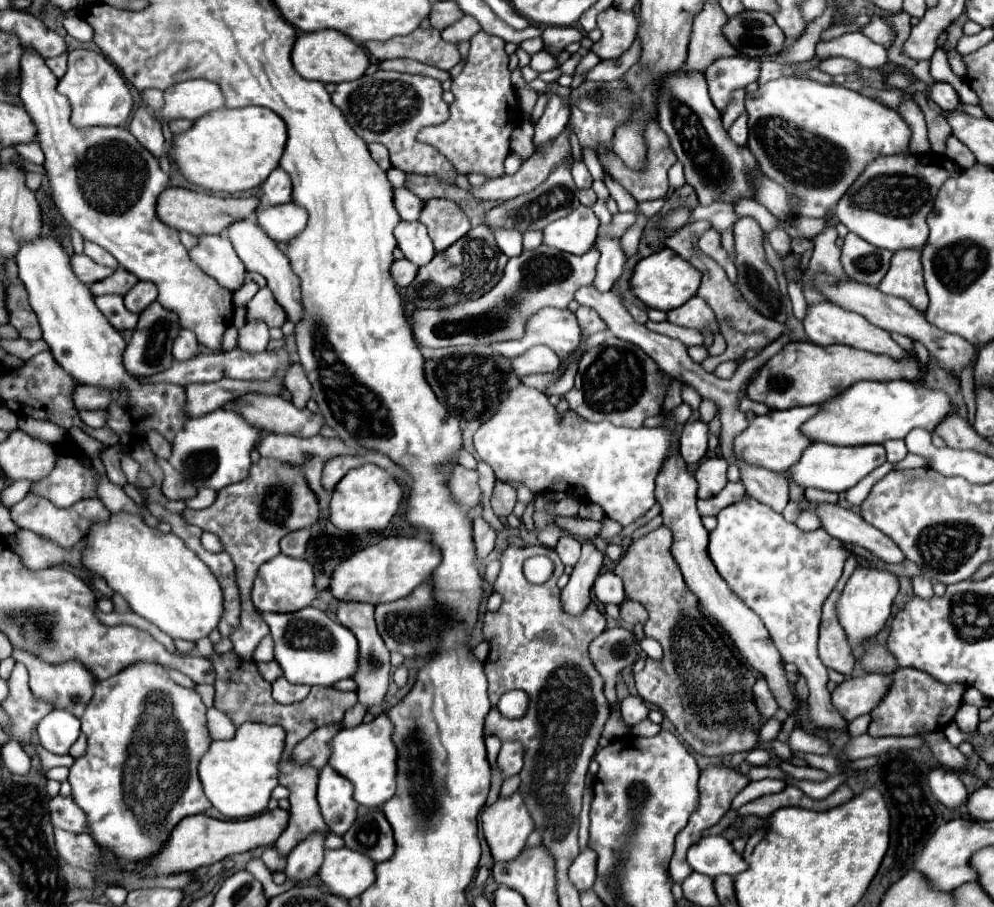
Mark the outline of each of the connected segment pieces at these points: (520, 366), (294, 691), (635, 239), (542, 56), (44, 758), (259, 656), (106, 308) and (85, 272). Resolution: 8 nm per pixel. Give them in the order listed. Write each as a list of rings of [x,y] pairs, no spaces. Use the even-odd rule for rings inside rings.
[[[538,345],[538,347],[528,349],[520,357],[512,359],[512,369],[514,369],[514,375],[522,379],[524,375],[554,371],[554,369],[558,369],[558,363],[560,363],[560,359],[556,353],[552,353],[544,345]]]
[[[284,677],[276,679],[272,683],[272,687],[274,687],[272,697],[278,703],[298,703],[298,701],[306,699],[306,695],[310,693],[310,687],[308,685],[294,685],[294,683],[288,683]]]
[[[638,213],[636,225],[630,227],[630,229],[620,237],[620,245],[624,247],[624,255],[626,255],[626,259],[630,259],[632,255],[636,255],[636,251],[638,251],[638,243],[640,243],[640,237],[642,237],[642,231],[644,231],[646,223],[648,223],[646,215]]]
[[[541,50],[536,54],[531,55],[530,67],[534,70],[546,72],[557,67],[556,58],[545,50]]]
[[[36,745],[36,753],[38,753],[40,761],[42,761],[42,769],[44,769],[44,771],[48,771],[48,769],[52,769],[52,767],[58,767],[58,765],[70,767],[70,765],[74,763],[74,759],[72,759],[70,755],[56,755],[56,753],[50,753],[50,751],[46,751],[42,745]]]
[[[266,635],[262,641],[260,641],[260,645],[256,647],[256,651],[254,651],[254,661],[258,661],[258,663],[266,663],[266,661],[272,661],[274,659],[274,653],[272,653],[272,647],[274,647],[274,641],[272,641],[272,637],[270,635]]]
[[[102,295],[102,297],[94,297],[96,307],[104,313],[104,317],[110,321],[110,325],[118,331],[122,329],[134,329],[138,323],[138,315],[130,313],[124,307],[122,297],[118,295]]]
[[[72,255],[70,257],[70,261],[72,261],[72,271],[76,273],[76,277],[84,283],[84,285],[92,285],[94,281],[102,281],[102,279],[106,279],[106,277],[110,277],[114,271],[112,269],[108,269],[108,267],[104,267],[104,265],[98,265],[98,263],[94,263],[90,257],[86,257],[86,255]]]

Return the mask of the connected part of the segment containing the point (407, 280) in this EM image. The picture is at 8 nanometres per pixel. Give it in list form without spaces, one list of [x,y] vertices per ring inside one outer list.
[[[400,259],[390,265],[390,275],[398,287],[408,287],[414,281],[416,273],[418,273],[418,267],[412,265],[408,259]]]

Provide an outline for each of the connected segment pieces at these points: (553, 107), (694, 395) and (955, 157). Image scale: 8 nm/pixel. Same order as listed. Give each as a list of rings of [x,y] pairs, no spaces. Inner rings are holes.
[[[546,93],[550,97],[548,101],[548,107],[544,111],[544,115],[540,117],[540,121],[534,125],[536,133],[534,133],[534,151],[538,151],[542,145],[554,141],[566,127],[568,123],[568,117],[570,117],[570,111],[568,111],[568,105],[562,97],[554,95],[554,93]]]
[[[684,384],[681,392],[681,397],[683,402],[690,405],[693,410],[698,409],[701,402],[701,397],[694,388]]]
[[[950,135],[948,141],[946,141],[946,155],[948,155],[954,163],[958,163],[962,169],[966,169],[966,167],[970,167],[970,165],[976,163],[976,157],[974,157],[974,155],[968,151],[968,147],[966,147],[964,143],[960,143],[954,135]]]

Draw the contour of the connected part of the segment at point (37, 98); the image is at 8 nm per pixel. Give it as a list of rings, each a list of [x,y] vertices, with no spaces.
[[[24,51],[22,61],[22,87],[20,87],[20,99],[24,103],[24,109],[32,117],[38,133],[36,141],[40,143],[44,155],[46,155],[46,171],[50,177],[52,193],[56,207],[60,209],[62,217],[76,229],[80,235],[100,247],[104,247],[120,265],[134,273],[142,281],[152,281],[158,287],[158,303],[166,309],[172,309],[180,317],[180,325],[194,331],[198,341],[210,349],[222,347],[222,335],[230,325],[234,305],[232,305],[232,293],[228,289],[222,289],[218,281],[212,277],[206,277],[198,265],[194,265],[188,257],[186,247],[178,239],[178,231],[172,227],[166,227],[158,215],[156,215],[156,201],[160,193],[168,187],[168,175],[160,169],[158,159],[148,153],[148,149],[126,129],[126,127],[88,127],[88,129],[76,129],[70,123],[70,103],[66,97],[62,97],[56,91],[56,77],[46,69],[46,63],[38,53]]]

